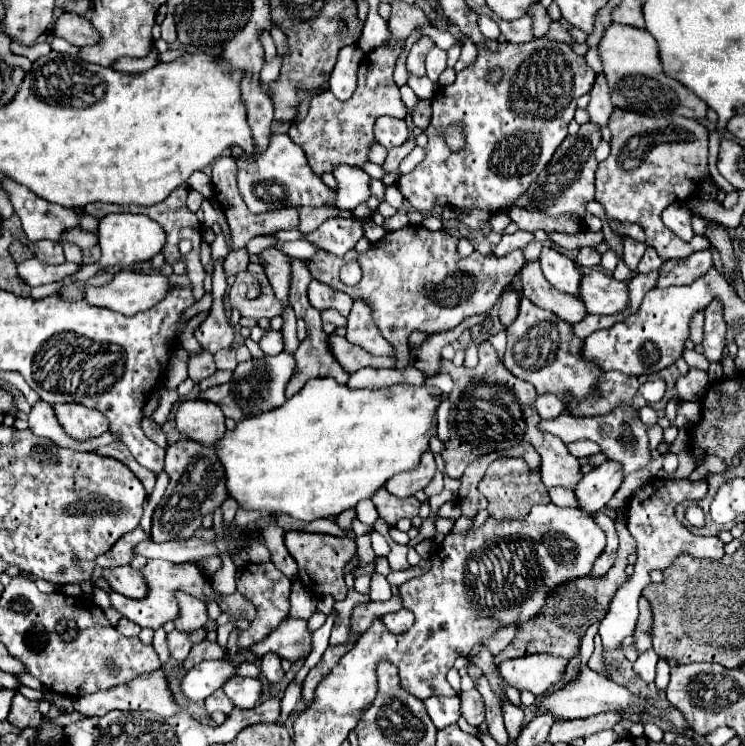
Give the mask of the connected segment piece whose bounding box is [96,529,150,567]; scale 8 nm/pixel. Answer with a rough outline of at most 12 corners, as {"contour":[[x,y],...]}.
{"contour":[[142,529],[126,533],[108,553],[100,567],[130,565],[134,545],[150,539]]}

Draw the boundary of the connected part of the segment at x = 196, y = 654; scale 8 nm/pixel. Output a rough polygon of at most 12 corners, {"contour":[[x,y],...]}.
{"contour":[[208,639],[196,643],[184,661],[192,669],[204,659],[222,659],[228,649]]}

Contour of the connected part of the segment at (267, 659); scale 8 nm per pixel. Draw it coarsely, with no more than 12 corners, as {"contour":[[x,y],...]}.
{"contour":[[276,653],[262,657],[260,669],[270,683],[284,677],[282,659]]}

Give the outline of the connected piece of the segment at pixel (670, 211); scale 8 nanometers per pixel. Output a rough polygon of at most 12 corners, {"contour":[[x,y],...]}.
{"contour":[[668,205],[664,225],[682,241],[690,241],[690,211],[686,205]]}

